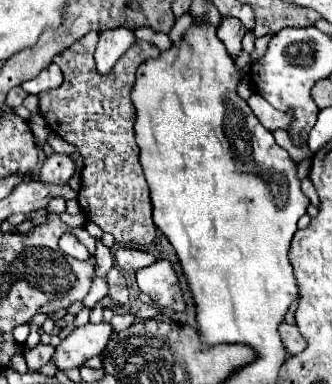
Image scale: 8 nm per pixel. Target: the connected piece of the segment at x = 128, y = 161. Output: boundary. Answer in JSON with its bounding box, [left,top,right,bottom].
[38,33,160,245]

